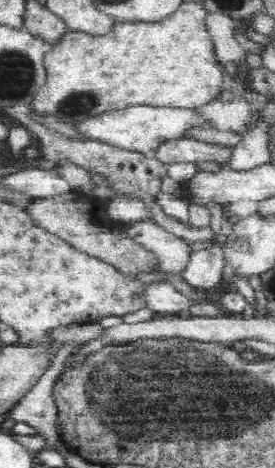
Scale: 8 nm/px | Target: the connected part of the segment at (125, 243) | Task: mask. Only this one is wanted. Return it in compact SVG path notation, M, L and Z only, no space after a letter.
M70 191L54 197L36 198L25 209L37 226L57 235L78 251L112 265L126 279L140 279L140 275L159 269L158 257L127 233L128 226L124 222L108 216L106 209L110 199L96 197L93 193Z

